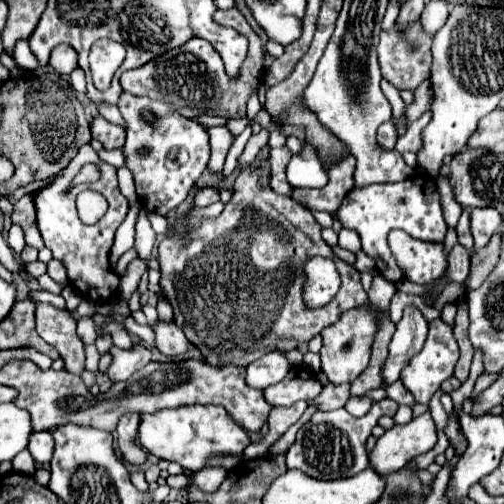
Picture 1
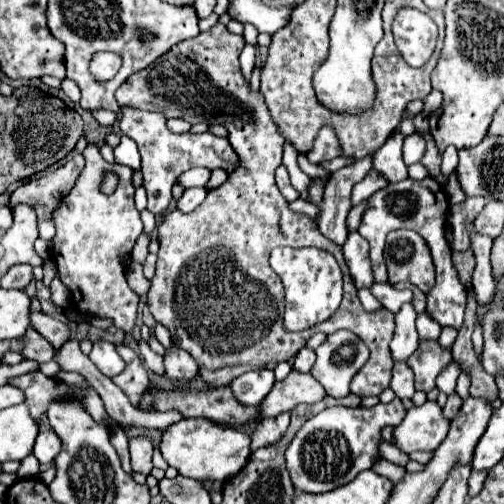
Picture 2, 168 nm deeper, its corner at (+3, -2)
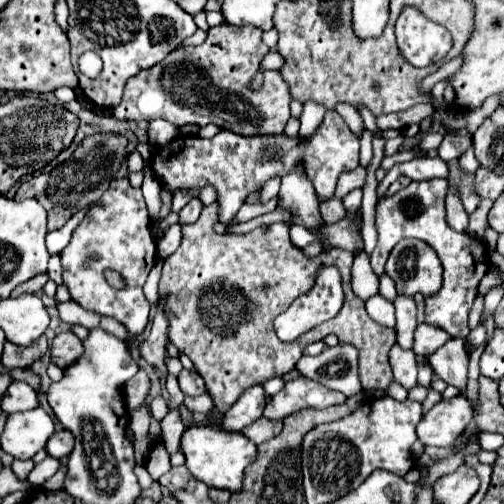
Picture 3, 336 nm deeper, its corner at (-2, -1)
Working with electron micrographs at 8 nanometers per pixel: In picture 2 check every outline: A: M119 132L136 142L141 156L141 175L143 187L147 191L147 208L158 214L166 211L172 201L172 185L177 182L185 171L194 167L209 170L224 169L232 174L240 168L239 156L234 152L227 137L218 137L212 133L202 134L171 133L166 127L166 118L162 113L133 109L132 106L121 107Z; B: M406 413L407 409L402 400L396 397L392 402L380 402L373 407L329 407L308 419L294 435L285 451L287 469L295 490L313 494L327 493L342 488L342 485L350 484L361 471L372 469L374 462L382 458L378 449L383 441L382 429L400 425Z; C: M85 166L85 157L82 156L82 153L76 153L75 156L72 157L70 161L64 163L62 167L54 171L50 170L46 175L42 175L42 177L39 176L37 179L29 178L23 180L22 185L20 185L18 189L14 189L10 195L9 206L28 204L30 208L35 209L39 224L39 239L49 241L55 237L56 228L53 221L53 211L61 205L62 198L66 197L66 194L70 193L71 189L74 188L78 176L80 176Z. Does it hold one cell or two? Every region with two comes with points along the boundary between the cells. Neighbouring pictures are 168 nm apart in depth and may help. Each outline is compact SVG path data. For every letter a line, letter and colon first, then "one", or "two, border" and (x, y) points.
A: one
B: one
C: one

